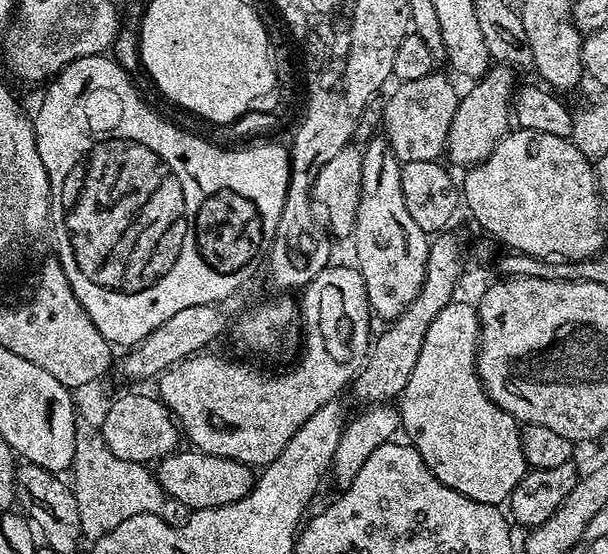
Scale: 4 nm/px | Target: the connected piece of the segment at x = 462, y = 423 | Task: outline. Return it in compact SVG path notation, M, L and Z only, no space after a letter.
M454 299L447 303L447 307L443 307L443 311L439 311L439 315L435 315L435 319L427 327L427 339L423 339L423 348L419 350L419 360L415 363L415 368L411 370L411 379L407 379L407 387L401 392L399 398L399 408L401 410L401 429L406 433L408 444L413 445L419 451L419 455L423 455L423 463L427 463L427 467L436 477L441 480L447 487L451 487L455 491L459 491L463 495L467 495L471 499L475 499L479 503L487 503L488 505L504 506L509 500L511 491L515 491L515 487L519 483L519 479L523 479L527 472L525 463L525 455L523 453L523 443L521 442L522 426L511 416L503 407L499 407L487 395L487 391L483 387L481 377L477 373L477 346L481 343L481 316L477 313L477 305L471 303L468 305L465 301Z

